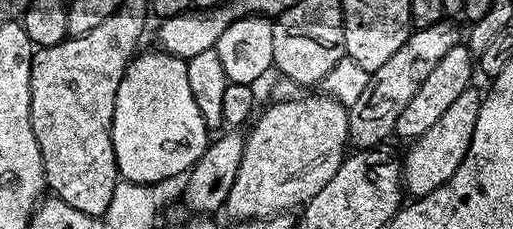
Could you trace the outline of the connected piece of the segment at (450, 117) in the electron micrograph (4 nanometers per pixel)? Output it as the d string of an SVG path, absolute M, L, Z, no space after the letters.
M475 87L468 88L456 101L450 102L450 107L442 114L442 118L438 118L438 122L434 122L434 126L430 126L426 134L415 137L409 143L412 145L409 146L408 153L403 153L402 156L404 190L409 197L419 198L438 190L438 186L454 178L458 166L462 166L462 158L466 158L466 150L470 150L470 142L474 138L474 126L478 126L482 96L476 91Z

